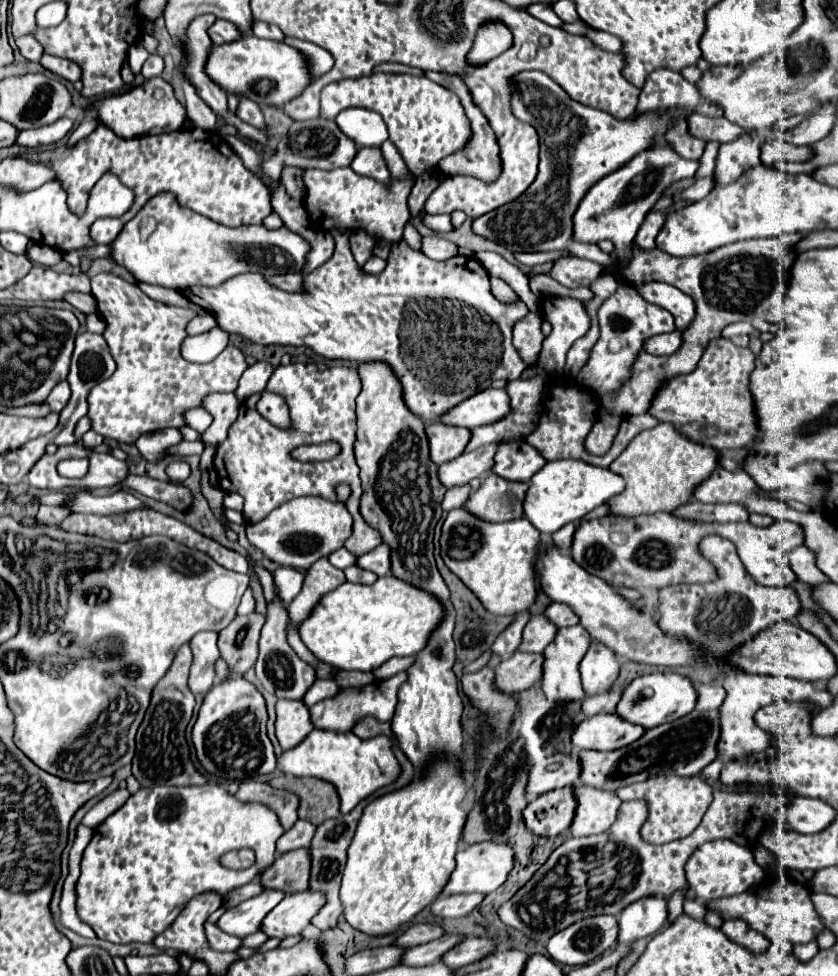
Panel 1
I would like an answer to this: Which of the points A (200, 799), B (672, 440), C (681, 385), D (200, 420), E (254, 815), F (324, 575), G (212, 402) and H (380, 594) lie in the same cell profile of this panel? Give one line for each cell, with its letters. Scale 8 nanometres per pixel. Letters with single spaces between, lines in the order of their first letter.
A E
B
C
D
F
G
H

